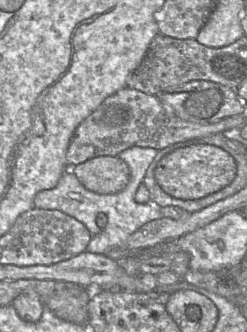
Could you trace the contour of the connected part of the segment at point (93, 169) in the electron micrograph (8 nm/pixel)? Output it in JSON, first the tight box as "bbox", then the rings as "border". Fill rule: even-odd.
{"bbox":[68,156,130,195],"border":[[[99,156],[68,168],[86,189],[103,195],[122,191],[130,180],[129,166],[118,156]]]}

